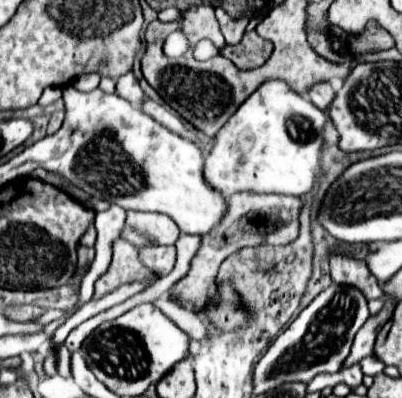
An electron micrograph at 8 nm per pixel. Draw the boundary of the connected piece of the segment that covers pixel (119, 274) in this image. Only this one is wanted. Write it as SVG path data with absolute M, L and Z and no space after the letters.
M120 238L114 242L114 254L112 254L108 272L96 282L94 300L118 290L120 284L128 284L134 280L140 282L140 280L150 280L150 278L152 278L152 272L144 264L140 264L136 248Z

